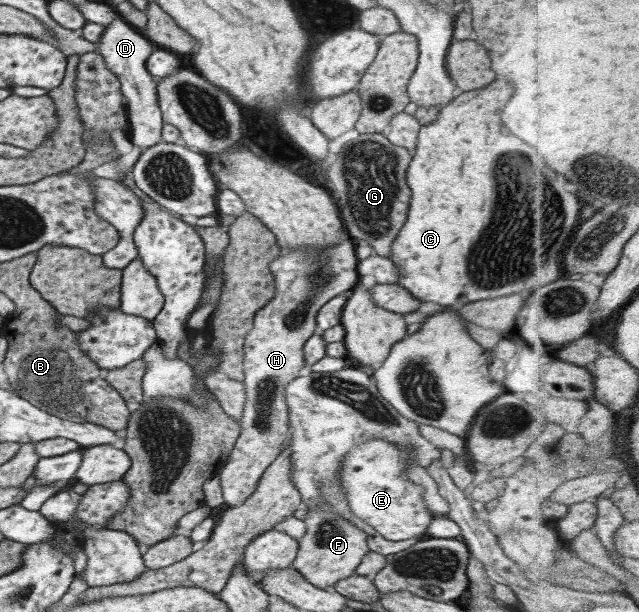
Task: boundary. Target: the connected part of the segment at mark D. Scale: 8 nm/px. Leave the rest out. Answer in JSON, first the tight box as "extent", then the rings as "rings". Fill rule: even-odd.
{"extent":[97,19,163,149],"rings":[[[115,19],[105,26],[104,33],[97,45],[97,51],[105,59],[106,67],[118,76],[121,92],[126,97],[124,103],[129,121],[128,138],[134,146],[146,149],[161,141],[163,115],[159,108],[157,79],[154,79],[146,67],[147,57],[157,49],[152,41],[143,36],[139,29],[126,23],[124,19]]]}

